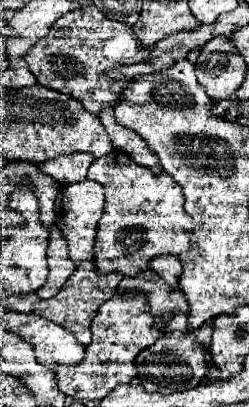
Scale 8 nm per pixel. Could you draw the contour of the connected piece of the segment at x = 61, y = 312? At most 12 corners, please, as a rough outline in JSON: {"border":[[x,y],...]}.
{"border":[[76,267],[52,299],[30,311],[76,335],[86,347],[102,301],[122,273]]}

